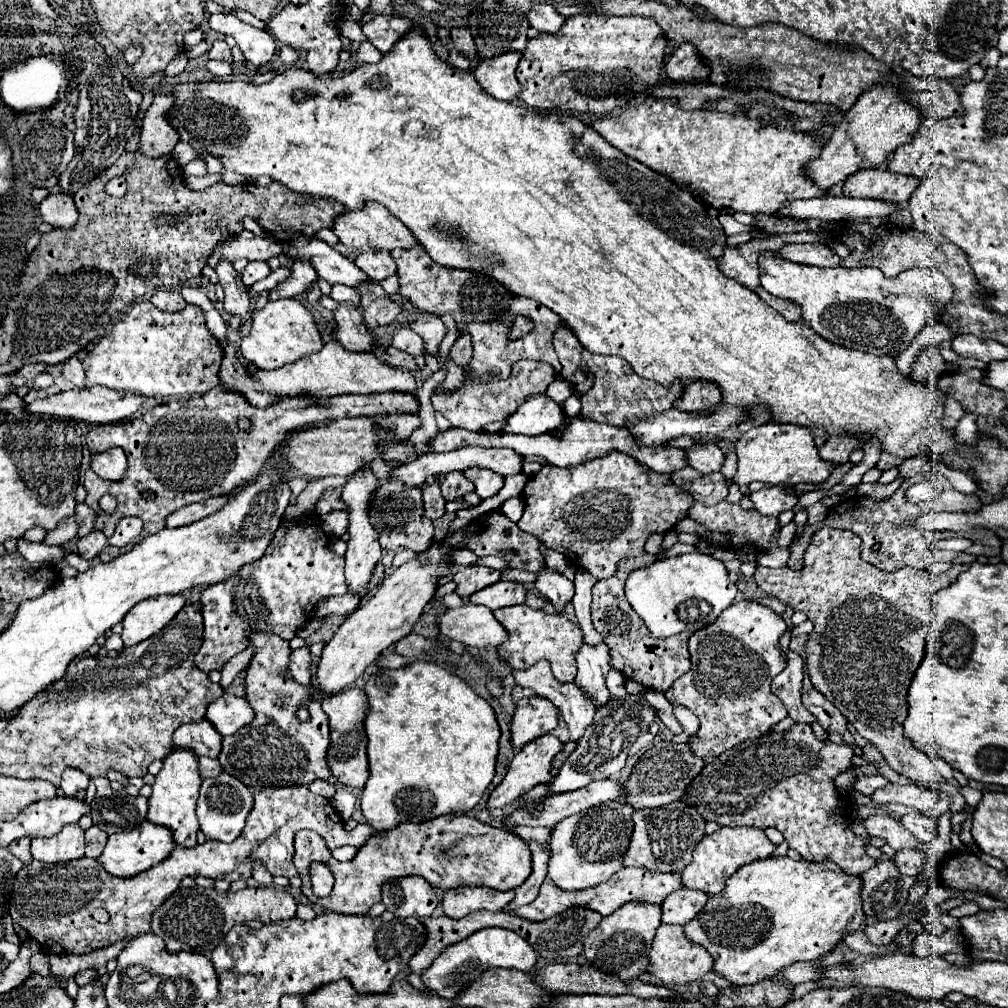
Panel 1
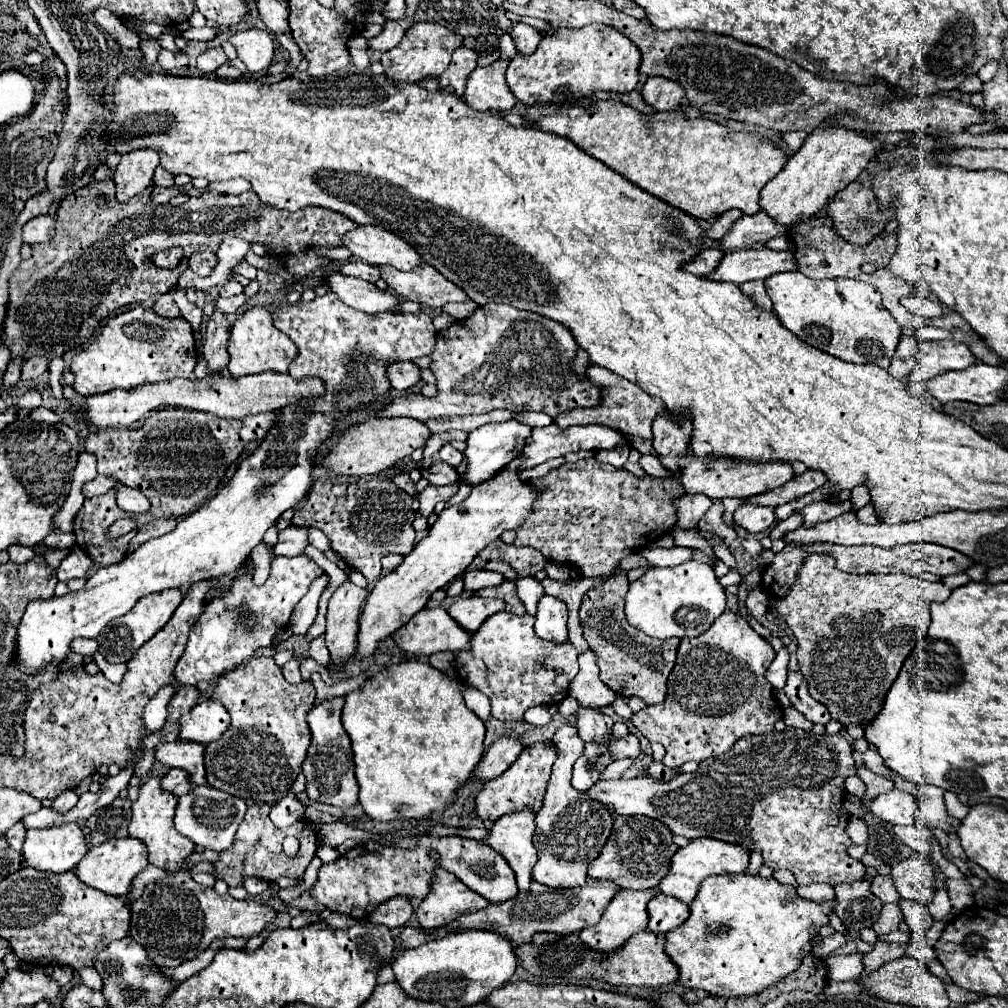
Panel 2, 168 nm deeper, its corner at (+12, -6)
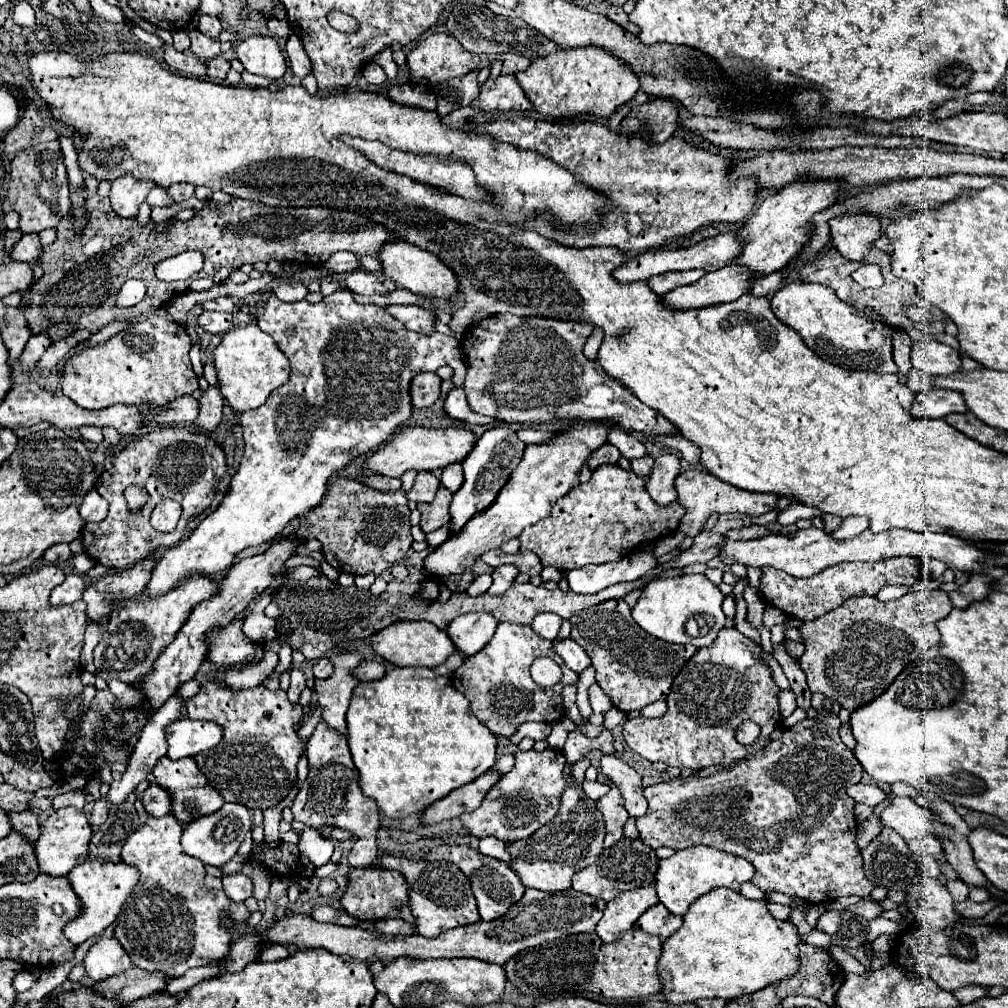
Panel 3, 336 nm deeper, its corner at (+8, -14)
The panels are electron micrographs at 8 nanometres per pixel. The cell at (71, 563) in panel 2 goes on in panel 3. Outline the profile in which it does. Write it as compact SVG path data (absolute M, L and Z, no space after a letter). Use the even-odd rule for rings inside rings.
M70 574L70 576L66 576L66 580L64 580L60 586L56 586L56 588L52 590L48 602L50 602L52 608L56 608L56 606L66 606L66 604L74 604L74 602L82 600L84 588L86 588L86 586L84 586L82 576Z

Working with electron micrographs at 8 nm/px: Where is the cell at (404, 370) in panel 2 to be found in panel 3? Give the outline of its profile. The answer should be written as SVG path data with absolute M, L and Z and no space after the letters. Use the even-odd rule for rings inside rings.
M434 372L418 374L410 386L414 408L432 406L440 398L440 386L442 386L442 378L438 374L434 374Z

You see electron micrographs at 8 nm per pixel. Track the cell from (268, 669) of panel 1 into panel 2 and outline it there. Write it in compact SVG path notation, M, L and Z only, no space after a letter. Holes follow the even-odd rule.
M250 658L244 666L218 678L212 698L222 702L232 722L220 740L206 746L208 784L246 802L278 802L300 774L312 742L306 720L316 698L312 682L294 686L284 680L274 658Z

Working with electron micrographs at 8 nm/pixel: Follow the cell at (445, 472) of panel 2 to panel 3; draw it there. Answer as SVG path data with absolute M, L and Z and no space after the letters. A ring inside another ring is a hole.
M418 472L412 490L406 492L408 500L412 500L412 502L432 502L438 486L440 486L440 480L434 474Z

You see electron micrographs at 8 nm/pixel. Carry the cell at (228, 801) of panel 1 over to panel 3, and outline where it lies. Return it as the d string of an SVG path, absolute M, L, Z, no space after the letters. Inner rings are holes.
M224 804L222 810L198 818L190 824L184 826L184 834L182 834L182 848L188 856L198 858L202 864L210 864L210 866L218 866L222 868L240 848L244 834L250 830L250 812L242 806L242 804Z

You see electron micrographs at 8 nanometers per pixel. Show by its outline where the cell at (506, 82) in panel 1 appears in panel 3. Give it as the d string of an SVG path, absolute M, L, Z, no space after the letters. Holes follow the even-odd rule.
M510 74L488 78L482 84L480 96L472 102L472 108L480 108L484 112L504 112L504 110L526 112L532 108L532 102L524 94L516 76Z

